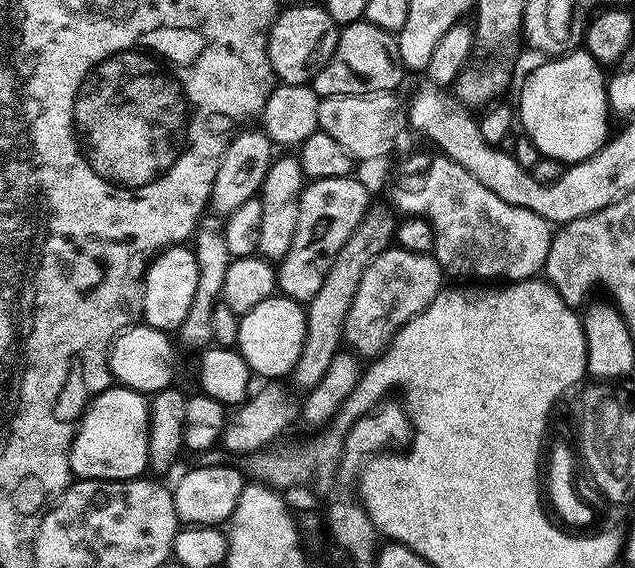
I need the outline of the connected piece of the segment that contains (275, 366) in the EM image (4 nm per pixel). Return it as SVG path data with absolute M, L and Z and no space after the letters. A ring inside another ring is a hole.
M274 296L241 318L236 349L245 357L246 364L258 379L283 380L281 378L288 379L299 364L306 340L306 307L284 296Z

